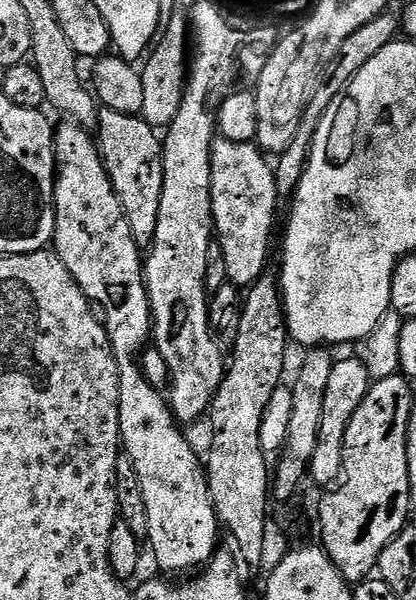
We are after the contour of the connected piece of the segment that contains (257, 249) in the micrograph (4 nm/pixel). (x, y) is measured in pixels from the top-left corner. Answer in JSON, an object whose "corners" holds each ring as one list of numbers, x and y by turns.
{"corners":[[223,138,213,141,211,153,211,201,213,202,213,225,216,242,223,249,227,261,227,277,238,289,248,289,266,274,269,263,269,246,273,243,273,226,277,223,277,173,272,162,268,163,266,152,256,142,236,143]]}

